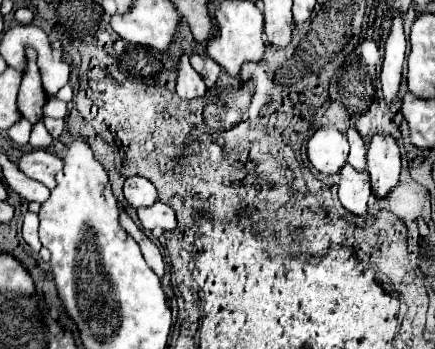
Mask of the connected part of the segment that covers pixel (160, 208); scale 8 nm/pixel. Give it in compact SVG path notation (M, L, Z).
M156 202L154 206L150 208L138 208L138 218L142 222L142 226L146 230L154 230L154 228L162 228L162 230L174 230L178 226L178 220L176 220L176 212L174 208L162 204L162 202Z

